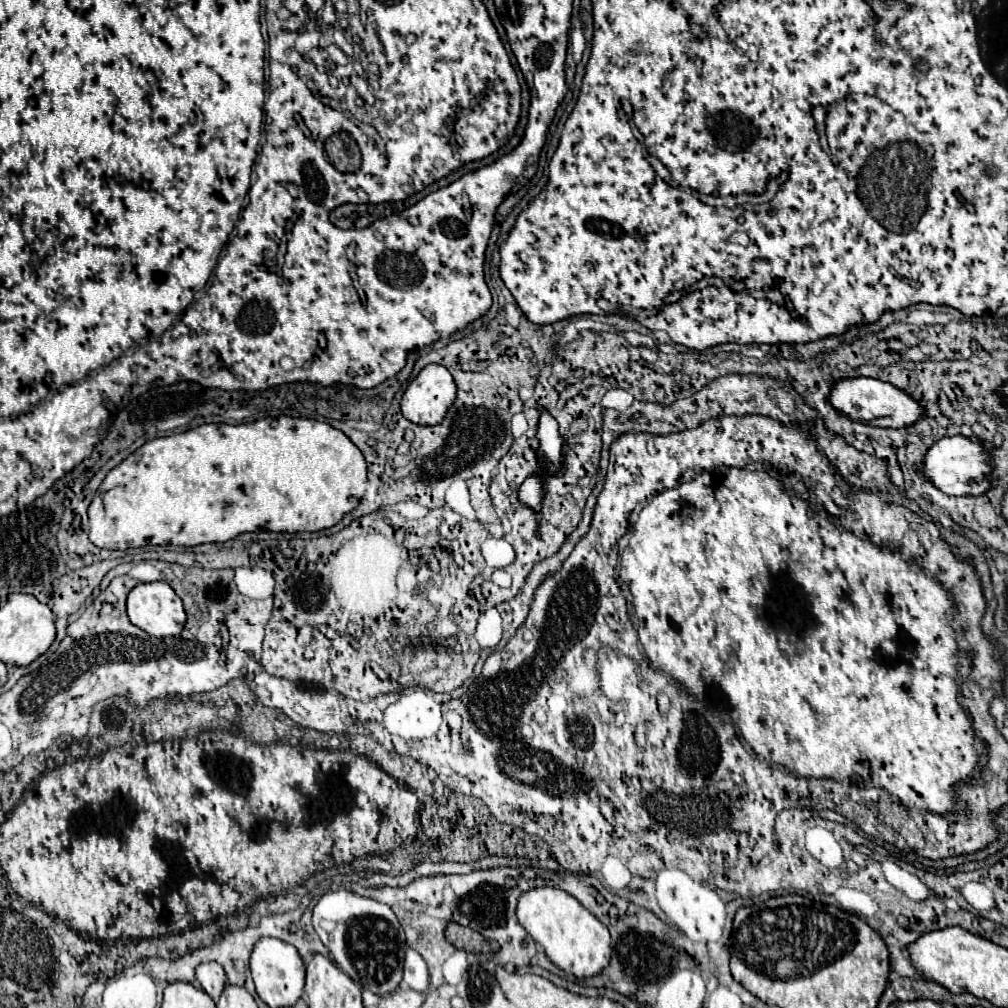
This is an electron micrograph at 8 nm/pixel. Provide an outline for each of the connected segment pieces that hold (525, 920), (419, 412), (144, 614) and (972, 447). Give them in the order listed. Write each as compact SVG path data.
M537 887L519 897L517 919L525 931L543 945L547 957L565 973L579 979L593 977L609 965L611 937L607 927L591 915L573 895L555 887Z
M425 365L401 399L401 413L411 423L437 425L455 401L457 387L443 365Z
M163 581L139 583L127 597L127 615L151 637L179 635L185 625L183 603Z
M945 437L939 439L931 449L925 459L925 471L923 471L935 487L939 487L947 495L963 497L963 495L983 495L993 487L993 459L987 453L987 445L979 439L973 437Z

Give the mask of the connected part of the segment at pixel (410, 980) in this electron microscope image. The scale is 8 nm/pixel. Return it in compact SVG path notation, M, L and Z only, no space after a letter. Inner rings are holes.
M407 949L405 955L405 973L403 973L403 983L415 991L427 991L429 987L429 971L425 959L415 951Z

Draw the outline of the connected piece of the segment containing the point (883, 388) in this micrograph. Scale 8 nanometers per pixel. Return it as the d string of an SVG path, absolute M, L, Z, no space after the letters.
M867 377L845 379L845 381L835 383L835 387L829 395L829 401L835 409L849 415L853 421L875 425L875 427L901 429L901 427L915 425L925 415L923 405L917 399L913 399L909 393L893 387L891 383L885 383L885 381L879 381L879 379L867 379Z

